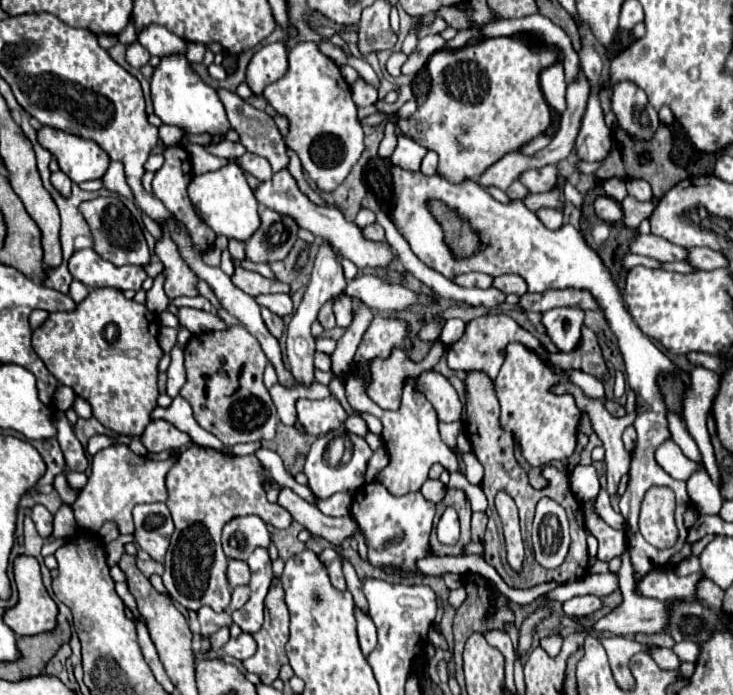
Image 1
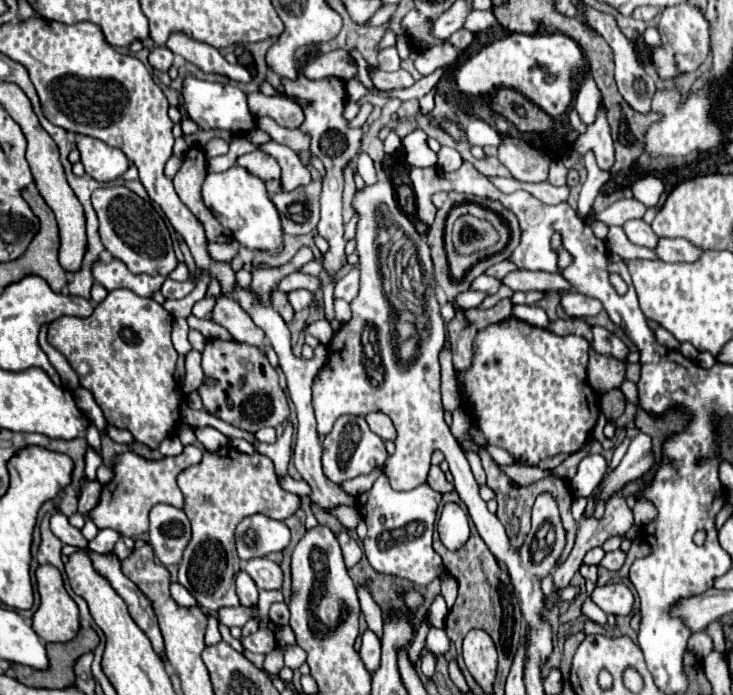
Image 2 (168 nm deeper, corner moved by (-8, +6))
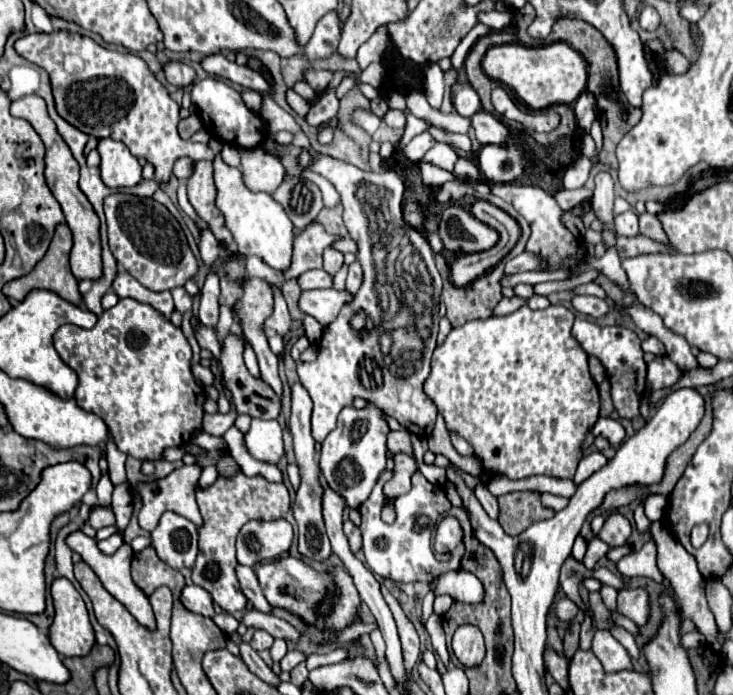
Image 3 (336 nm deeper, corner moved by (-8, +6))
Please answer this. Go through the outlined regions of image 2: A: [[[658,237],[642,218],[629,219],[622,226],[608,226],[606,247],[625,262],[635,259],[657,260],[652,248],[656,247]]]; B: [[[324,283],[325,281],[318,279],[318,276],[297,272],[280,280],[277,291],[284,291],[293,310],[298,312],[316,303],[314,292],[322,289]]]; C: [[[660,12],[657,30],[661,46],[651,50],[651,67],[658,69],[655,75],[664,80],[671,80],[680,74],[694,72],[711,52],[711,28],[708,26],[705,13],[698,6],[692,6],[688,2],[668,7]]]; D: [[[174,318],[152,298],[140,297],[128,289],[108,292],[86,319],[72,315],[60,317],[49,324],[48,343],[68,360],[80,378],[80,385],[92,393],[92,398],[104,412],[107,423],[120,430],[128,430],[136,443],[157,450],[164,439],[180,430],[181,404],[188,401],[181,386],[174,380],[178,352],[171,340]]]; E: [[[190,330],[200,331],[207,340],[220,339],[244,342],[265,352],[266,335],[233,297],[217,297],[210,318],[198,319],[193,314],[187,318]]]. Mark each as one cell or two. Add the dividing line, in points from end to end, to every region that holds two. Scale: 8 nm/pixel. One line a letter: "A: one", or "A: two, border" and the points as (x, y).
A: two, border (621, 226), (623, 233), (631, 242), (647, 246), (650, 249)
B: two, border (313, 292), (301, 288), (291, 290), (287, 294)
C: one
D: one
E: two, border (208, 318), (223, 326), (237, 341)

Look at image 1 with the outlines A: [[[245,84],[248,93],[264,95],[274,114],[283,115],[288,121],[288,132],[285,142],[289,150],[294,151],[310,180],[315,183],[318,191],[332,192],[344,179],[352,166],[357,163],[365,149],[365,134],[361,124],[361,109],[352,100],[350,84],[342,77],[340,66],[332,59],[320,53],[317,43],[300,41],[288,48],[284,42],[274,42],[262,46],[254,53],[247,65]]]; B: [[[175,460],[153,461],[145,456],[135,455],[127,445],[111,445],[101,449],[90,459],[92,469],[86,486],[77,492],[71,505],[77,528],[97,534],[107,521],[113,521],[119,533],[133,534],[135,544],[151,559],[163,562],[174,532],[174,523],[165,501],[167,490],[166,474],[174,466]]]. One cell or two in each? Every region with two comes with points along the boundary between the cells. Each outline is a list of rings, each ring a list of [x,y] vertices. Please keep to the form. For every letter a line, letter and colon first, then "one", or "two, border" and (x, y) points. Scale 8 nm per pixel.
A: two, border (288, 48), (286, 50), (287, 70), (282, 76), (272, 82), (263, 93)
B: two, border (164, 502), (138, 503), (133, 507), (133, 534)

